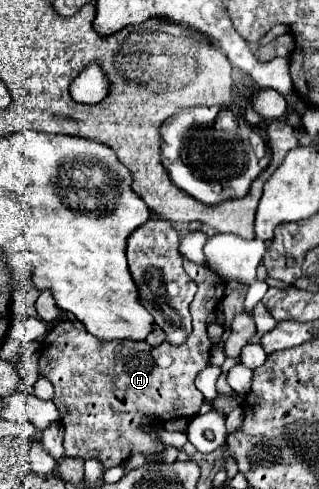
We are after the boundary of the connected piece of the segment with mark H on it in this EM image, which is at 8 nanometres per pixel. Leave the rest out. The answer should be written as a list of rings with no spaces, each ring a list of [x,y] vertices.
[[[184,260],[184,270],[190,274],[190,278],[198,284],[198,292],[192,300],[192,318],[194,318],[194,330],[188,336],[188,340],[182,346],[172,346],[168,342],[162,342],[156,348],[150,348],[146,342],[102,342],[96,336],[88,334],[82,322],[78,320],[62,320],[56,322],[56,326],[50,328],[50,332],[44,338],[40,360],[38,360],[38,372],[42,378],[48,378],[54,386],[54,404],[60,410],[60,424],[64,426],[64,448],[66,456],[70,458],[82,458],[82,460],[100,460],[104,468],[118,466],[122,460],[126,460],[132,454],[142,454],[150,462],[158,464],[162,462],[162,454],[166,446],[151,440],[142,434],[142,418],[156,418],[156,420],[174,420],[174,418],[192,418],[200,412],[204,404],[202,392],[194,386],[194,378],[208,366],[210,358],[210,338],[206,334],[206,326],[210,322],[210,316],[214,316],[218,302],[224,298],[224,282],[208,270],[208,266],[198,266],[190,260]]]

